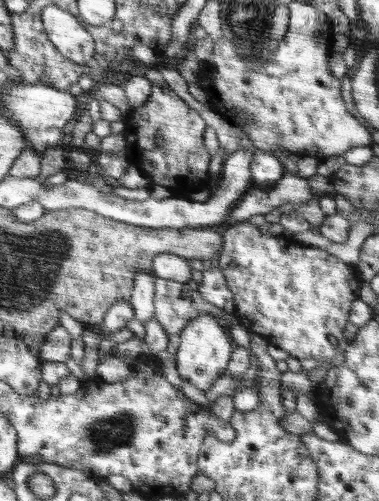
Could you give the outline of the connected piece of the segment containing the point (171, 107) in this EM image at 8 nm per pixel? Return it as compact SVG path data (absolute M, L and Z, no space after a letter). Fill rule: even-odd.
M153 85L148 101L138 109L131 109L125 118L123 132L127 161L139 169L152 184L169 189L173 196L188 198L193 193L209 188L209 161L211 152L204 145L205 121L191 107L185 104L171 89ZM161 138L163 145L157 147L156 140Z

